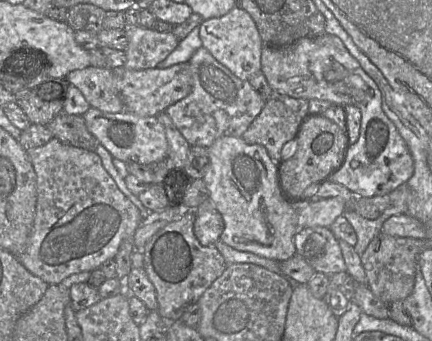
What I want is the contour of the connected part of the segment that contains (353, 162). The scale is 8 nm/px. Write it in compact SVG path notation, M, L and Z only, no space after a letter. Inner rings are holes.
M323 34L317 37L303 37L292 44L285 47L274 47L269 45L263 45L262 53L261 53L261 72L265 76L268 84L274 91L274 96L284 97L289 96L293 98L303 98L303 99L319 99L330 102L332 105L338 105L341 107L345 106L355 106L361 112L361 124L360 124L360 132L359 138L354 144L349 144L346 154L345 160L342 168L333 175L331 181L334 183L338 183L346 187L349 191L351 191L355 197L373 197L373 196L381 196L381 195L389 195L392 191L394 191L397 187L402 184L406 184L407 181L411 178L414 171L414 162L412 156L408 150L408 147L399 134L395 125L389 120L389 118L385 115L384 111L381 107L381 94L373 79L361 68L358 61L348 52L342 41L334 35Z

